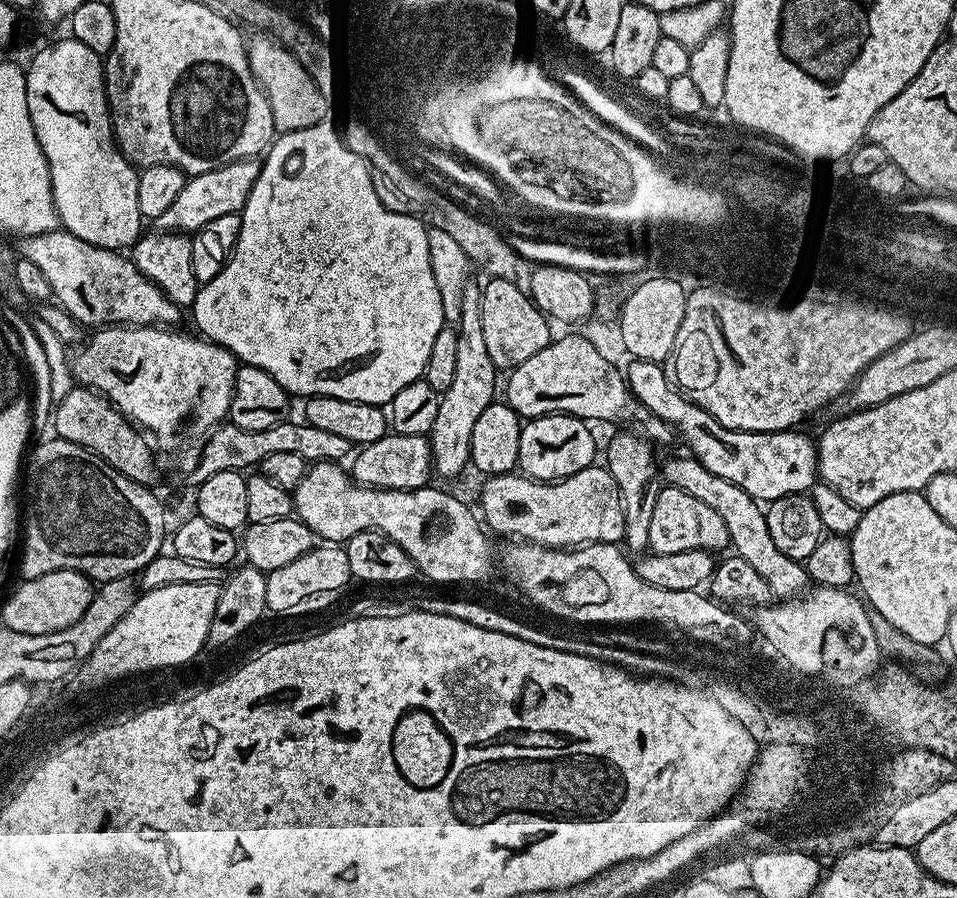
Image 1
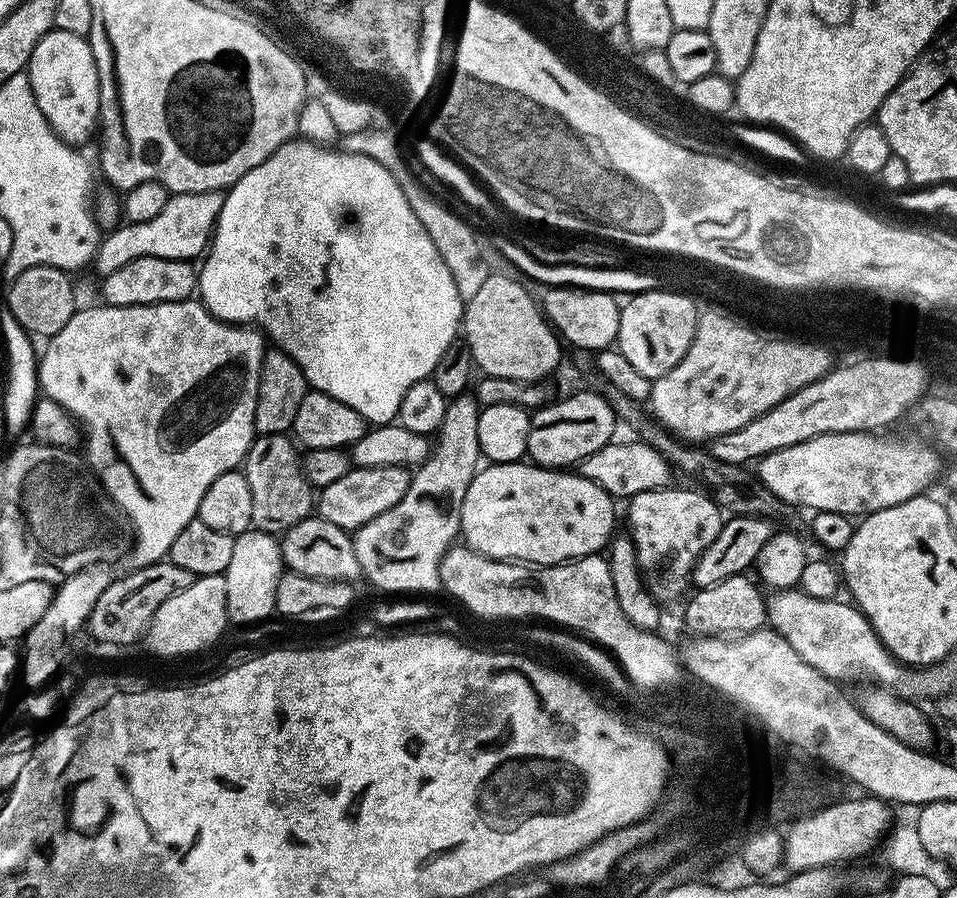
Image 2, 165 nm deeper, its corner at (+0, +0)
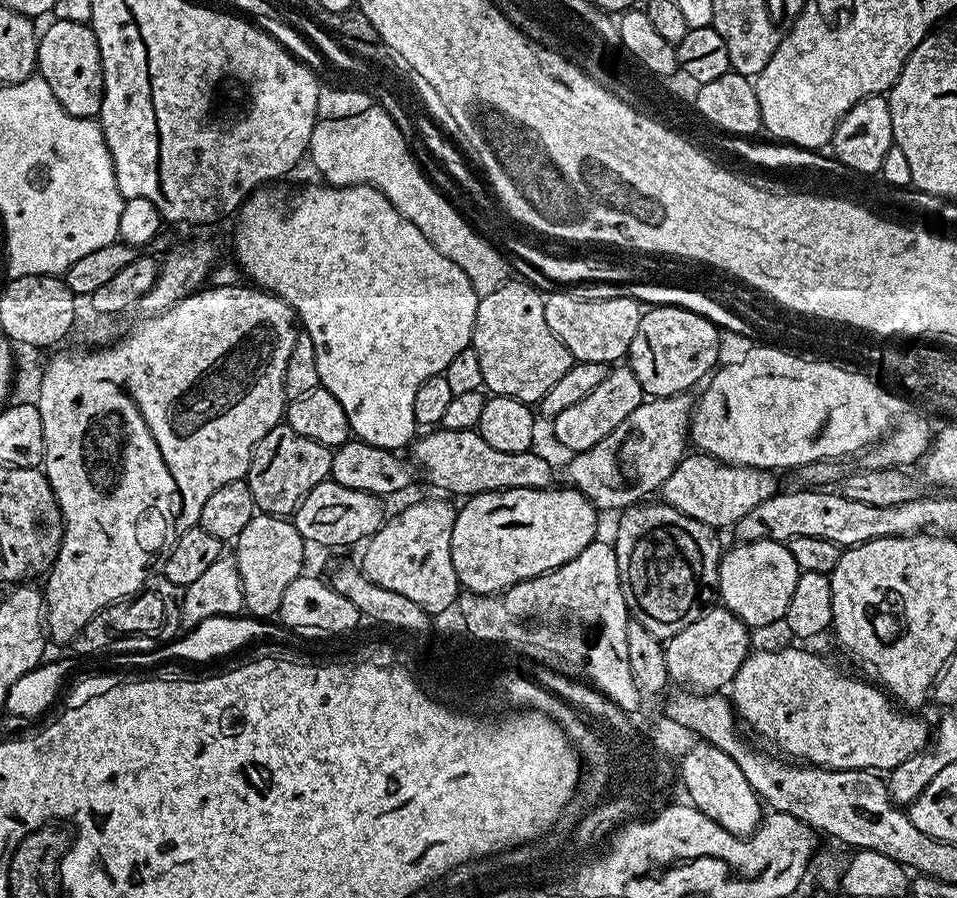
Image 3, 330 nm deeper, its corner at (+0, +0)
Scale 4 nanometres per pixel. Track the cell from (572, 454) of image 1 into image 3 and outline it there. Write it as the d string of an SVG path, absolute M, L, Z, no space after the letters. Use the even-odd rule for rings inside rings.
M613 367L606 382L602 382L598 390L586 394L582 402L574 402L574 406L568 406L566 410L562 410L562 414L554 417L551 421L552 432L562 447L569 448L569 453L590 452L596 445L604 443L605 438L616 431L619 424L626 422L626 418L630 418L630 414L634 414L634 410L638 410L638 406L644 403L645 399L642 386L631 368Z

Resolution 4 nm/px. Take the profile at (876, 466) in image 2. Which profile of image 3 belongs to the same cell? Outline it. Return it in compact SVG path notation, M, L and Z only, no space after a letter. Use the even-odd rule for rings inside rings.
M703 454L685 455L680 465L666 478L659 488L663 503L674 506L682 514L690 518L698 518L706 526L717 530L731 529L739 520L746 518L758 502L766 502L766 498L776 495L778 485L771 471L763 468L743 468L737 464L723 464L712 456Z

